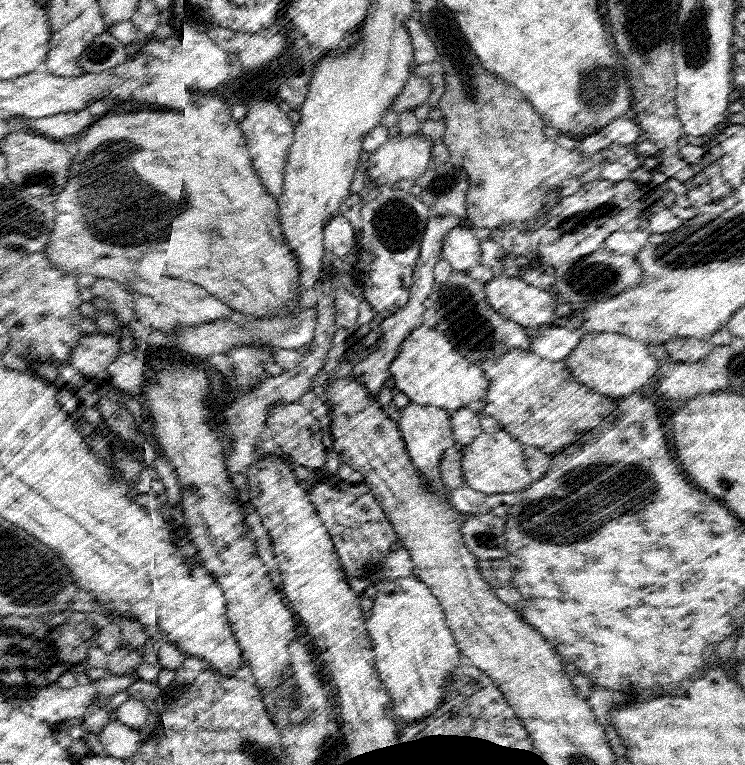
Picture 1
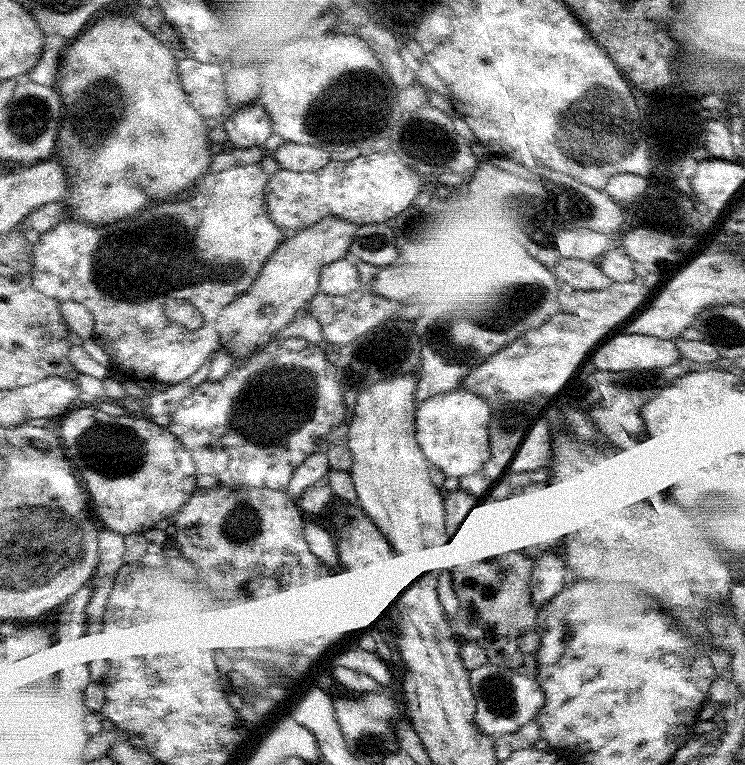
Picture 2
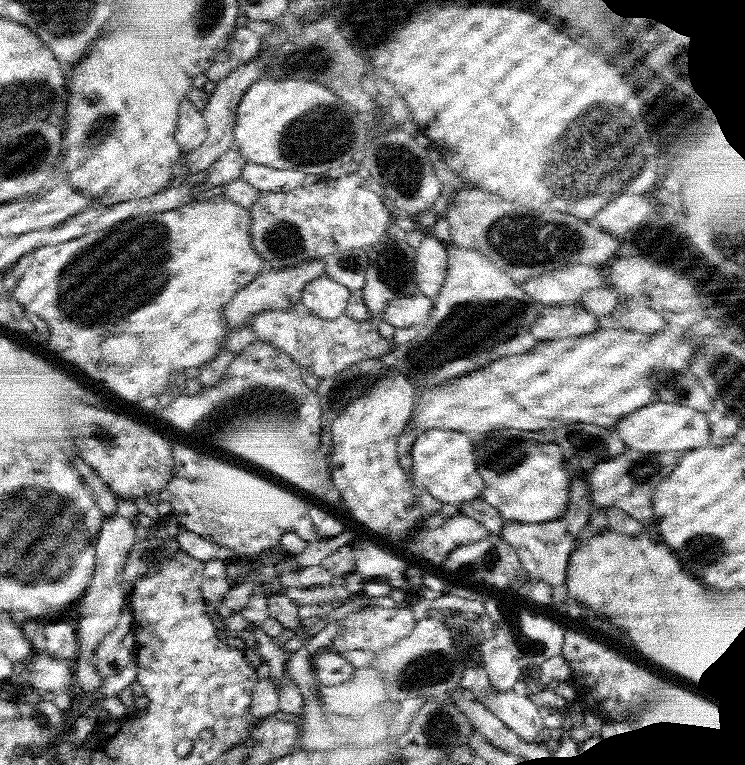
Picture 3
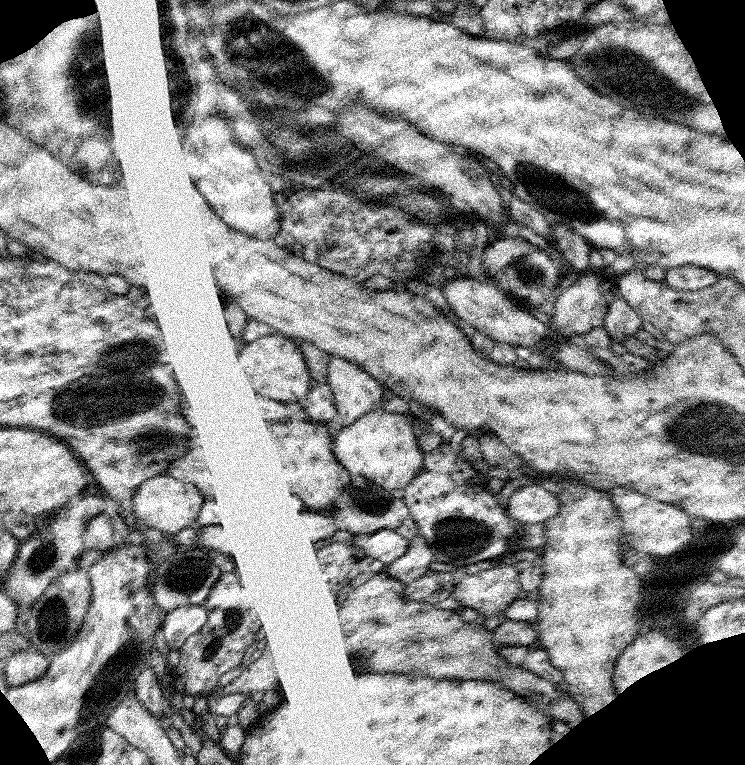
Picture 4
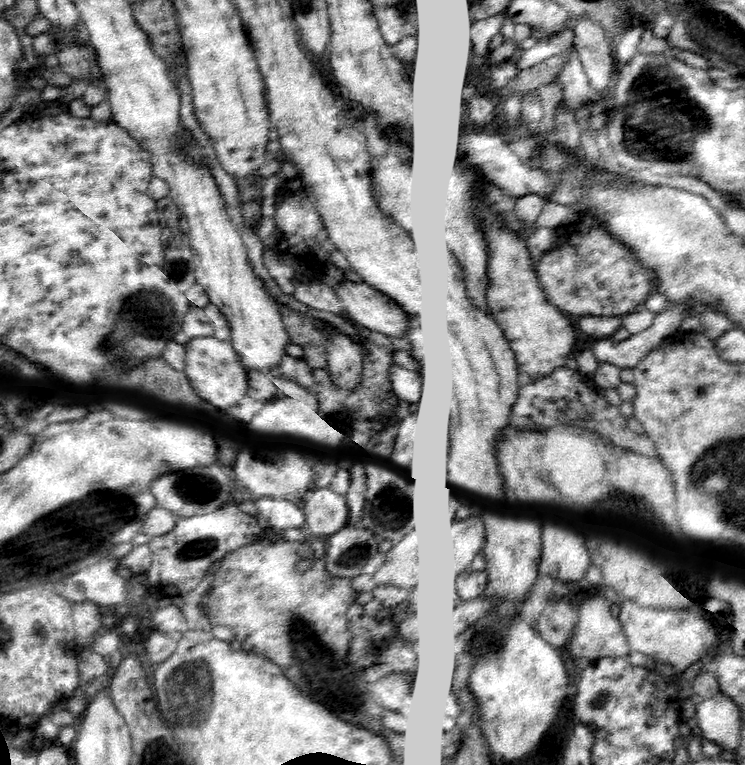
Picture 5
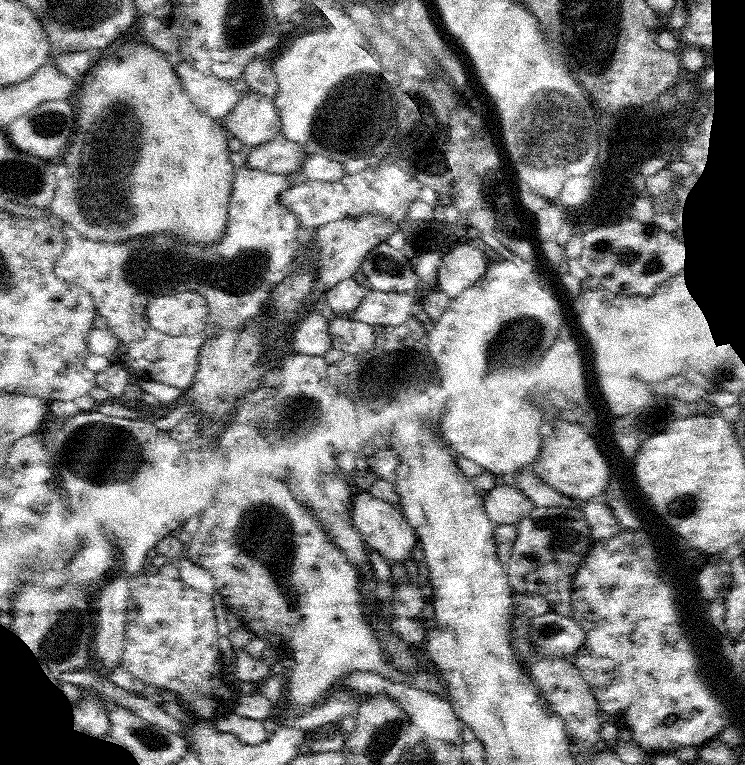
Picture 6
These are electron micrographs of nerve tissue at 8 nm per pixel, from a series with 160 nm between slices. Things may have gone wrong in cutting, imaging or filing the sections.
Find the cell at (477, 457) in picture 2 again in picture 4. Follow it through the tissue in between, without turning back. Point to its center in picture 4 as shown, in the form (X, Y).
(388, 451)

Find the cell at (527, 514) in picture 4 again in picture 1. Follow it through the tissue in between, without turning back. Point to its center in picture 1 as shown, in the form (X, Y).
(339, 236)

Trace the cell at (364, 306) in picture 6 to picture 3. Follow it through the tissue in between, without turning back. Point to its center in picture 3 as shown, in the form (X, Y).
(404, 312)

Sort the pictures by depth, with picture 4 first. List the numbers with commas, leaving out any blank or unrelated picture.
4, 1, 5, 6, 2, 3

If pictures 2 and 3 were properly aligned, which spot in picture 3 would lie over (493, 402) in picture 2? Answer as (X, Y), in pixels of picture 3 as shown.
(480, 424)

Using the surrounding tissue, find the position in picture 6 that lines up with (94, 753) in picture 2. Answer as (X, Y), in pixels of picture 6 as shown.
(115, 717)

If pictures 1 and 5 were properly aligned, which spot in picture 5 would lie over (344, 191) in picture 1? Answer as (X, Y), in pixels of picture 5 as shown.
(483, 531)

